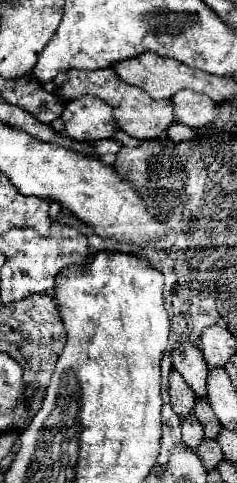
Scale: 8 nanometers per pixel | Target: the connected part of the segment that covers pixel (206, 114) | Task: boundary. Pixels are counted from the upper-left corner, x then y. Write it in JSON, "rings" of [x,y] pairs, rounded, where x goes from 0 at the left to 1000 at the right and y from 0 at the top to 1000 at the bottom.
{"rings":[[[785,184],[785,188],[751,188],[717,209],[734,222],[743,246],[793,263],[819,263],[819,267],[869,263],[920,242],[920,226],[878,197]]]}

